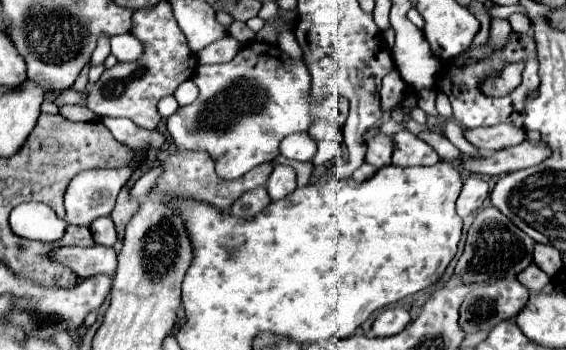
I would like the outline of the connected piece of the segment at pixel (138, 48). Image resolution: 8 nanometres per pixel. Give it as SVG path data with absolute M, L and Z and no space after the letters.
M132 33L111 37L111 53L117 61L133 61L143 53L143 45Z

